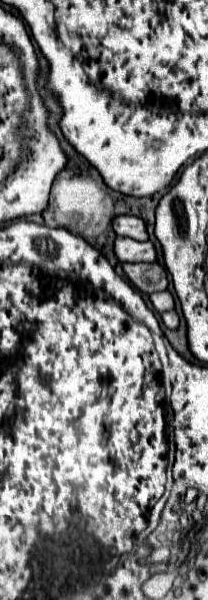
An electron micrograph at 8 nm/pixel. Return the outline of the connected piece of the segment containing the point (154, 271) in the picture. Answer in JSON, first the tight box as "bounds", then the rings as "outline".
{"bounds":[121,262,169,294],"outline":[[[125,262],[121,266],[123,266],[125,276],[129,278],[129,282],[137,290],[141,290],[145,294],[153,294],[157,290],[167,290],[167,284],[169,284],[167,272],[157,262],[153,262],[153,264],[129,264],[129,262]]]}

